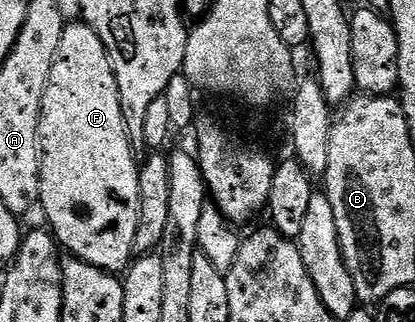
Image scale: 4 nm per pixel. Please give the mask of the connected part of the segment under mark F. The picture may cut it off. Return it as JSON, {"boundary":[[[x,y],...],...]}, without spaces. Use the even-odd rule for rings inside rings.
{"boundary":[[[83,22],[64,25],[58,54],[44,95],[44,111],[40,118],[40,198],[46,210],[48,228],[56,243],[67,255],[76,256],[90,266],[98,266],[113,274],[127,269],[136,252],[136,235],[140,217],[140,164],[132,151],[128,124],[122,114],[120,91],[112,58],[98,34]]]}

